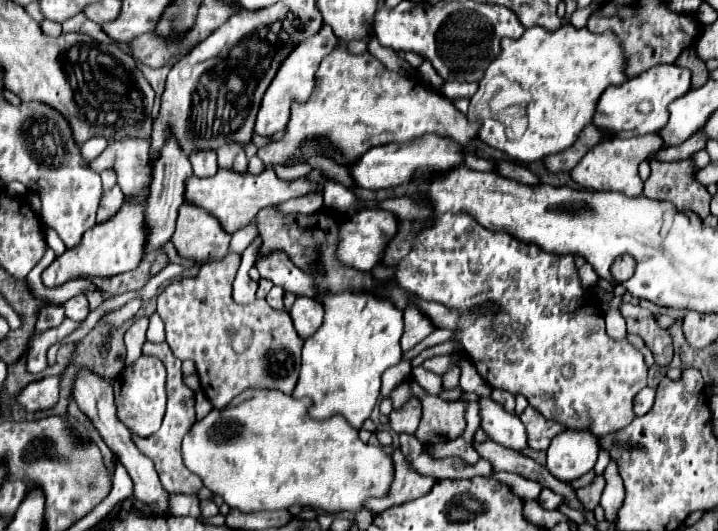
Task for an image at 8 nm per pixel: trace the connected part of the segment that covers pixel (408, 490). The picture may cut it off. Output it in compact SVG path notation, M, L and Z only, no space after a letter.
M400 449L394 451L394 467L396 467L396 473L394 473L396 477L394 477L394 485L390 485L390 495L386 495L384 499L370 499L364 503L364 507L370 509L374 515L386 511L388 507L402 505L404 501L426 495L436 483L432 477L422 477L416 471L412 471L406 465L406 459Z

